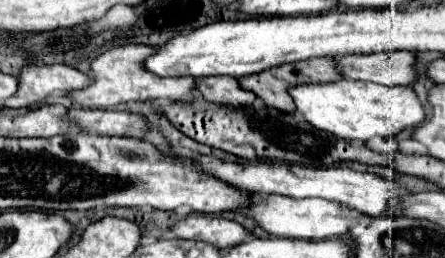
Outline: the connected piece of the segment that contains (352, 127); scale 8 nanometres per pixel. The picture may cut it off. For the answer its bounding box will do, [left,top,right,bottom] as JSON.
[290,79,424,141]

